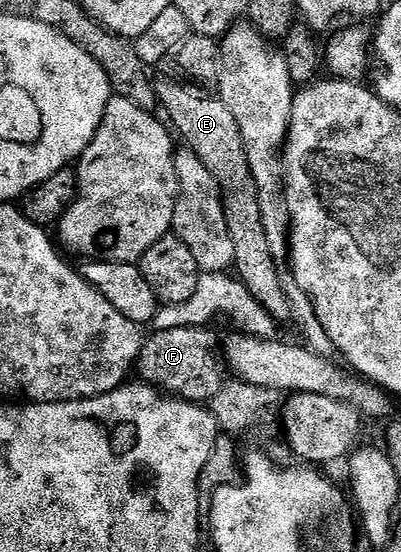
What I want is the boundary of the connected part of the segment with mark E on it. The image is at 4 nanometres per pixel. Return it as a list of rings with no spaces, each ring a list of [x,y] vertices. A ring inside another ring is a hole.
[[[162,78],[162,81],[159,79],[155,83],[154,93],[158,95],[161,111],[166,111],[165,119],[172,125],[173,131],[177,133],[180,140],[180,135],[182,135],[182,140],[186,143],[183,145],[189,151],[194,152],[196,158],[200,158],[200,162],[204,162],[204,166],[208,166],[208,174],[212,174],[212,178],[216,178],[216,186],[222,191],[224,222],[228,222],[228,235],[232,237],[232,254],[234,255],[232,268],[238,280],[244,282],[244,286],[248,286],[252,298],[256,298],[256,302],[260,302],[260,306],[264,306],[264,310],[268,310],[268,314],[272,314],[274,320],[289,321],[291,315],[288,294],[283,279],[278,274],[277,261],[272,258],[268,240],[264,235],[264,224],[260,218],[260,204],[256,194],[256,178],[252,178],[252,166],[248,166],[244,138],[240,138],[240,126],[236,126],[236,118],[233,116],[232,110],[228,110],[228,106],[224,106],[224,102],[220,98],[211,98],[193,87],[180,85],[168,78]]]

